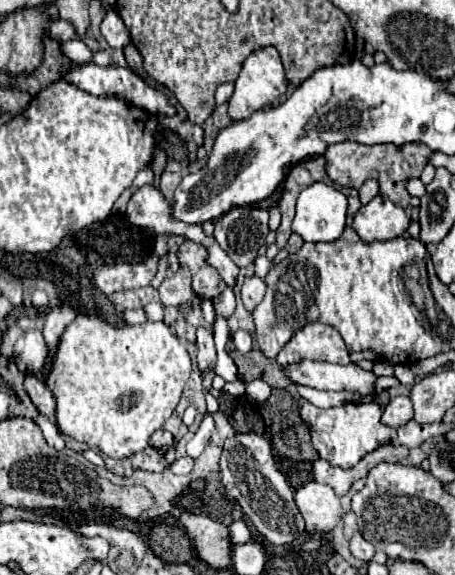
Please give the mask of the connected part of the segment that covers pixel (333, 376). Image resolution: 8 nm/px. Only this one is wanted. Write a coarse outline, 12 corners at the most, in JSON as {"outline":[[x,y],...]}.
{"outline":[[301,361],[293,383],[323,391],[375,393],[375,373],[359,365]]}

